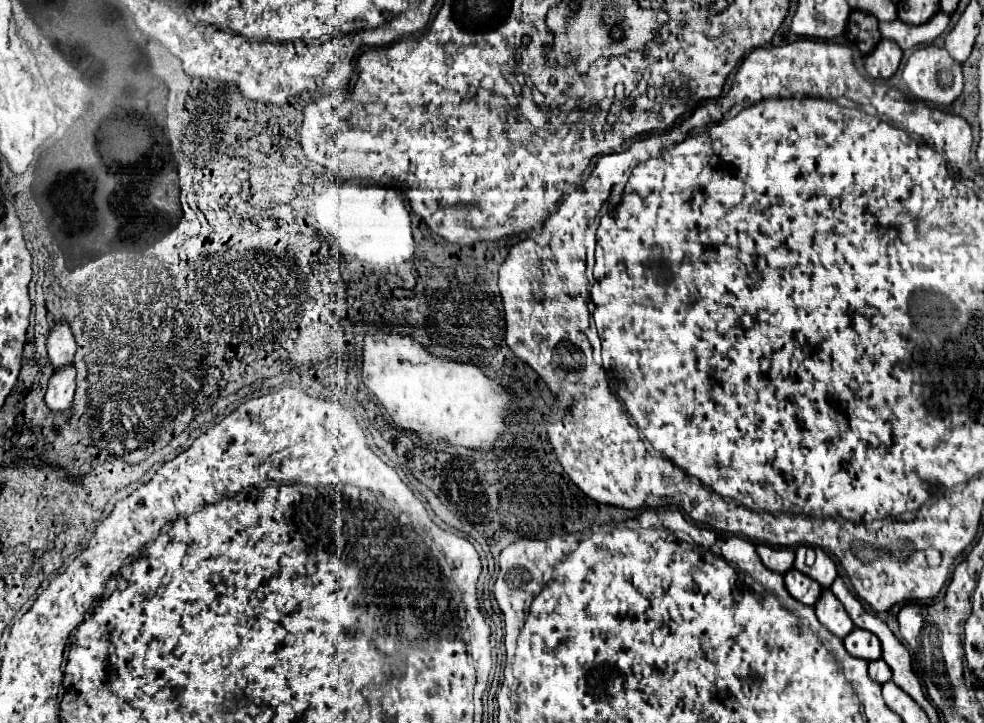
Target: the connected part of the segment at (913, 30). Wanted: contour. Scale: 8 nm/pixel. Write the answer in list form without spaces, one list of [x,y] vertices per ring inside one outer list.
[[[936,12],[932,20],[928,20],[922,26],[910,26],[900,20],[894,20],[892,24],[880,24],[880,32],[882,38],[894,40],[902,50],[908,50],[934,42],[948,28],[948,22],[950,18],[944,16],[944,12]]]

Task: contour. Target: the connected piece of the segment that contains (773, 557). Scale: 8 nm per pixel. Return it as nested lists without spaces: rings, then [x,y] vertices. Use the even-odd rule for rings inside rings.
[[[760,544],[758,556],[768,570],[778,572],[778,574],[786,574],[788,570],[792,570],[792,564],[794,564],[794,550],[788,550],[788,548],[776,550],[776,548],[768,548]]]

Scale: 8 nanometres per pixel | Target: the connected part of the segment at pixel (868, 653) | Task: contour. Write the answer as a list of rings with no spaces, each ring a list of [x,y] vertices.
[[[854,628],[846,638],[844,638],[844,646],[848,650],[848,654],[862,658],[862,660],[880,660],[882,656],[882,648],[880,648],[880,640],[876,640],[876,636],[872,636],[872,632],[868,630],[860,630]]]

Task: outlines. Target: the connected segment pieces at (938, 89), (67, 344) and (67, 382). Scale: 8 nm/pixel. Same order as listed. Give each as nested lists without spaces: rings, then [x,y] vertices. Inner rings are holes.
[[[926,46],[916,50],[908,58],[902,78],[904,78],[904,84],[908,86],[908,92],[914,98],[934,106],[950,106],[962,94],[962,66],[956,60],[952,60],[944,48]]]
[[[58,322],[56,328],[48,334],[48,358],[56,370],[62,370],[70,364],[74,364],[76,354],[76,342],[72,336],[72,330],[66,322]]]
[[[68,368],[64,372],[54,372],[46,390],[46,404],[52,412],[64,412],[72,408],[76,392],[76,370]]]

